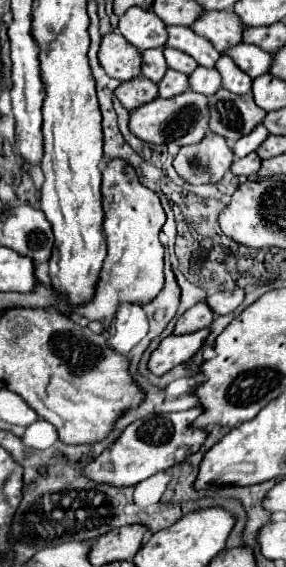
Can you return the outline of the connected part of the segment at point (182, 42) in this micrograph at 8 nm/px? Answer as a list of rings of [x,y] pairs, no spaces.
[[[168,26],[166,46],[190,54],[194,60],[198,60],[200,66],[208,66],[208,68],[212,68],[220,58],[220,52],[206,38],[198,36],[192,28],[186,26]]]

